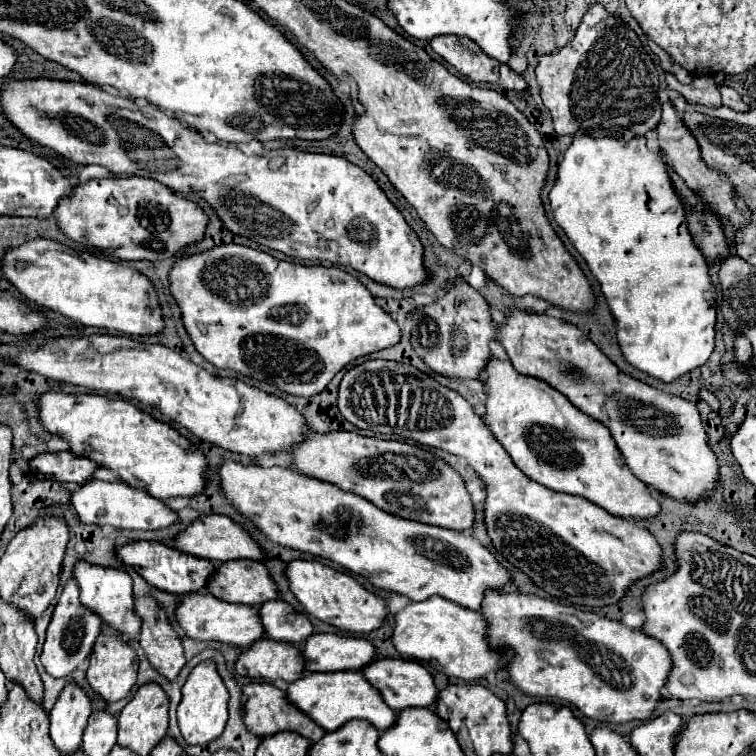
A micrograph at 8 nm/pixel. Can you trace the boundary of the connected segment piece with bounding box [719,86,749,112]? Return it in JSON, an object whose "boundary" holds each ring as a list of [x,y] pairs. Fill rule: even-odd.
{"boundary":[[[721,86],[719,92],[721,92],[721,98],[723,98],[723,104],[725,104],[725,106],[729,106],[729,108],[733,108],[733,110],[737,110],[737,112],[745,112],[745,110],[749,110],[749,108],[745,108],[741,96],[739,96],[733,88],[729,88],[729,86]]]}

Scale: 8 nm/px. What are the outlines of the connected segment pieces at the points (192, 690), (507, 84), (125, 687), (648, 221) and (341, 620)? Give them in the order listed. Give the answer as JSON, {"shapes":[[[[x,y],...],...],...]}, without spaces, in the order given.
{"shapes":[[[[207,660],[195,666],[181,692],[183,692],[183,698],[177,706],[177,722],[179,722],[179,730],[185,742],[189,746],[197,746],[197,744],[209,744],[217,736],[221,736],[221,732],[225,730],[225,722],[227,722],[227,700],[229,700],[227,694],[229,692],[223,686],[221,678],[217,676],[213,662]]],[[[437,36],[431,40],[431,48],[457,72],[477,84],[499,84],[505,90],[525,90],[525,80],[515,74],[507,64],[497,62],[469,38],[461,36]]],[[[99,636],[89,656],[87,682],[105,702],[119,702],[137,680],[137,656],[119,636]]],[[[575,136],[571,146],[565,150],[565,158],[559,162],[557,180],[549,192],[549,200],[555,222],[583,256],[601,286],[615,318],[617,340],[625,360],[633,368],[663,382],[673,382],[703,366],[713,352],[715,308],[709,300],[715,292],[709,282],[707,264],[701,252],[691,244],[689,230],[685,228],[683,206],[679,196],[673,192],[665,164],[659,154],[645,146],[645,138],[641,136],[625,142],[617,138]]],[[[291,560],[283,570],[289,590],[295,594],[295,598],[303,604],[309,616],[315,616],[331,626],[337,626],[343,632],[371,632],[381,626],[387,610],[385,602],[375,596],[373,592],[365,590],[353,576],[337,572],[321,562],[309,562],[309,560]]]]}

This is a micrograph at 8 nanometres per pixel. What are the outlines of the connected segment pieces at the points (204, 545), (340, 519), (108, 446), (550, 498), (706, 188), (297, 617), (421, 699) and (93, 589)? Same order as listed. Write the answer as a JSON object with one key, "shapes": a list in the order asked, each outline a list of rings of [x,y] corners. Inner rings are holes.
{"shapes":[[[[207,514],[193,520],[183,532],[179,532],[173,538],[173,548],[197,558],[213,560],[213,562],[225,562],[225,560],[237,560],[237,558],[251,558],[251,560],[263,558],[263,550],[251,540],[251,536],[231,518],[221,514]]],[[[223,460],[219,464],[219,480],[221,480],[221,492],[225,500],[239,510],[245,518],[249,518],[257,530],[261,530],[271,542],[309,552],[319,558],[327,558],[353,574],[365,576],[375,588],[389,590],[403,594],[415,602],[427,600],[429,596],[441,596],[447,598],[459,606],[479,610],[483,592],[487,588],[503,588],[509,582],[509,572],[495,560],[495,556],[471,534],[461,532],[459,534],[459,550],[455,550],[451,544],[455,542],[455,532],[439,526],[429,526],[405,518],[397,518],[393,514],[387,514],[379,510],[377,506],[369,504],[365,498],[357,494],[341,492],[337,486],[329,482],[321,482],[309,476],[303,476],[295,470],[271,466],[263,468],[257,464],[241,464],[233,460]]],[[[45,392],[37,400],[39,424],[53,436],[67,440],[75,456],[85,456],[119,474],[131,488],[165,500],[169,496],[195,496],[205,486],[205,456],[171,426],[137,410],[131,402],[97,394]]],[[[367,360],[349,368],[339,384],[337,406],[341,416],[361,430],[369,430],[373,434],[395,434],[417,444],[439,448],[465,458],[485,484],[485,526],[495,550],[553,598],[579,606],[615,604],[631,582],[655,572],[661,566],[661,548],[643,524],[613,516],[581,496],[561,494],[527,478],[513,464],[505,448],[495,440],[495,436],[487,430],[483,420],[473,412],[471,404],[459,392],[441,386],[429,374],[417,370],[411,364]]],[[[671,102],[663,104],[663,116],[661,116],[661,124],[657,126],[657,134],[659,134],[659,146],[661,146],[661,152],[663,152],[665,160],[685,180],[685,184],[691,190],[703,194],[705,202],[723,218],[723,224],[727,228],[727,236],[729,236],[729,240],[733,240],[733,228],[749,222],[749,210],[745,208],[745,204],[741,200],[735,198],[735,192],[733,192],[733,186],[729,184],[729,180],[721,172],[709,170],[705,166],[705,162],[701,160],[697,142],[693,140],[691,132],[681,124],[681,116],[675,114],[675,108],[671,106]]],[[[269,600],[261,604],[259,616],[265,628],[265,636],[271,640],[301,644],[313,632],[311,622],[303,614],[297,614],[283,600]]],[[[377,658],[365,668],[361,668],[361,674],[365,680],[377,688],[389,708],[399,712],[407,706],[431,706],[437,698],[437,688],[433,684],[431,674],[415,660],[403,660],[403,658]]],[[[77,562],[73,572],[79,588],[81,588],[81,604],[101,616],[101,620],[115,630],[121,636],[135,638],[141,630],[141,618],[133,612],[133,588],[131,588],[131,576],[121,570],[109,570],[109,568],[97,568],[87,562]]]]}

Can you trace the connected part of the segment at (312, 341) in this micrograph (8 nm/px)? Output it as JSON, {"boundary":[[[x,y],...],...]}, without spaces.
{"boundary":[[[221,244],[199,254],[177,258],[169,272],[169,290],[181,310],[181,322],[195,350],[207,362],[245,376],[259,376],[259,380],[269,380],[293,396],[307,398],[325,390],[331,378],[349,362],[393,346],[401,338],[397,322],[379,308],[371,292],[347,272],[277,260],[249,246]]]}

